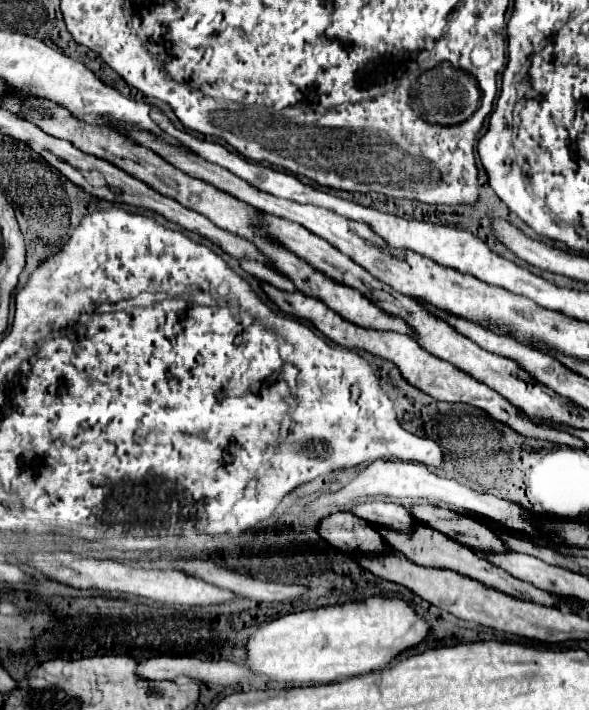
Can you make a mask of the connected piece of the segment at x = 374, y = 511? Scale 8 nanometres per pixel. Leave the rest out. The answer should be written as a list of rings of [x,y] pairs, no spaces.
[[[371,499],[371,501],[357,503],[349,511],[359,517],[365,517],[367,523],[381,525],[387,529],[403,529],[405,527],[409,531],[411,525],[415,523],[415,517],[403,505],[393,503],[393,501],[383,501],[383,499]]]

